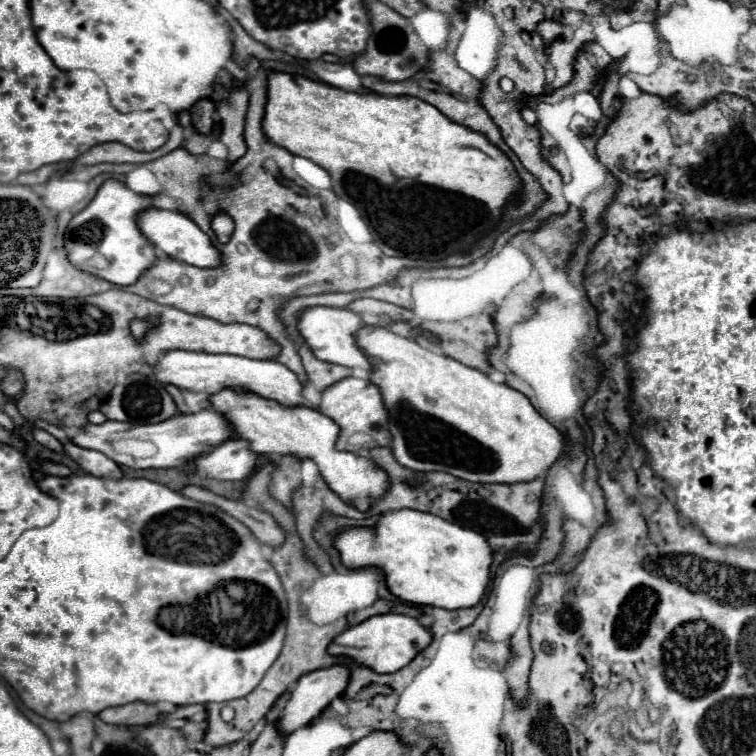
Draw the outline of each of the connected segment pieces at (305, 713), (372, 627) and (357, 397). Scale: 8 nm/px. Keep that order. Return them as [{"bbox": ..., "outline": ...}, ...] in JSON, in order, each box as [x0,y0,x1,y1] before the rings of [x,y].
[{"bbox":[273,666,349,736],"outline":[[[331,666],[331,668],[315,670],[315,672],[309,672],[309,674],[301,676],[297,680],[297,684],[291,688],[289,700],[279,710],[279,716],[277,716],[275,724],[273,724],[275,730],[279,732],[279,736],[289,736],[291,732],[307,726],[313,718],[317,718],[335,696],[343,694],[343,690],[347,686],[347,680],[349,680],[349,670],[345,666]]]},{"bbox":[327,612,431,674],"outline":[[[389,612],[389,614],[371,616],[357,626],[349,626],[329,644],[327,652],[331,656],[349,658],[355,664],[367,666],[369,670],[377,674],[389,674],[389,672],[397,672],[403,666],[407,666],[429,642],[431,642],[431,632],[423,628],[415,618]]]},{"bbox":[319,378,391,454],"outline":[[[345,378],[345,380],[329,386],[321,394],[319,412],[329,416],[341,428],[337,444],[335,444],[335,448],[341,452],[355,452],[357,454],[357,452],[367,452],[377,446],[391,444],[389,430],[387,430],[387,412],[383,408],[381,394],[367,380]]]}]

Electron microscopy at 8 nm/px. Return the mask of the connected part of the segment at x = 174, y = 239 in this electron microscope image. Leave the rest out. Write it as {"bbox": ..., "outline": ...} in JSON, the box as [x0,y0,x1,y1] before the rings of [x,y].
{"bbox":[137,208,219,268],"outline":[[[145,208],[137,214],[137,224],[141,234],[159,250],[163,250],[167,256],[177,258],[181,262],[199,266],[199,268],[213,268],[219,266],[219,250],[211,244],[209,236],[197,228],[193,220],[189,220],[181,212],[161,210],[161,208]]]}

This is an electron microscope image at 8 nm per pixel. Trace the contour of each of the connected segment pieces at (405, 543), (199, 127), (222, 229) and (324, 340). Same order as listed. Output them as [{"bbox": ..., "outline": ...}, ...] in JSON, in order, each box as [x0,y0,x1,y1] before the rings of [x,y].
[{"bbox":[337,510,491,610],"outline":[[[393,510],[381,514],[375,526],[347,526],[337,532],[337,548],[345,568],[381,568],[393,596],[423,606],[447,610],[475,606],[489,582],[491,550],[481,534],[419,510]]]},{"bbox":[191,98,215,134],"outline":[[[201,98],[199,102],[195,102],[191,106],[191,122],[195,126],[195,130],[199,134],[211,134],[215,120],[213,120],[213,112],[215,112],[215,102],[211,98]]]},{"bbox":[211,210,235,244],"outline":[[[221,210],[221,212],[217,212],[217,214],[213,216],[211,228],[213,228],[215,236],[217,236],[217,242],[219,242],[219,244],[227,244],[227,242],[231,240],[233,230],[235,230],[235,222],[233,222],[233,218],[231,218],[227,212]]]},{"bbox":[297,306,371,370],"outline":[[[313,306],[301,312],[299,320],[297,320],[297,330],[301,334],[301,338],[307,342],[307,346],[311,348],[313,356],[323,360],[323,362],[331,362],[331,364],[341,364],[341,366],[349,366],[349,368],[363,368],[363,370],[371,370],[365,354],[355,346],[353,334],[365,326],[365,322],[359,318],[359,314],[353,314],[351,310],[345,308],[327,308],[327,306]]]}]

